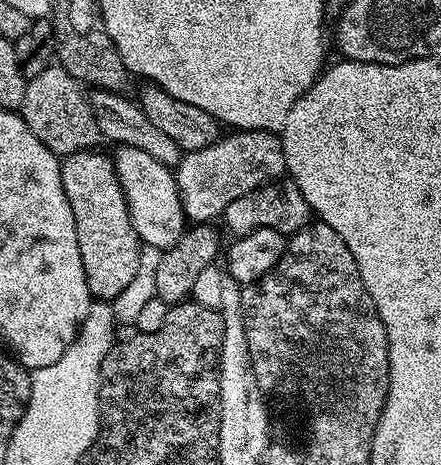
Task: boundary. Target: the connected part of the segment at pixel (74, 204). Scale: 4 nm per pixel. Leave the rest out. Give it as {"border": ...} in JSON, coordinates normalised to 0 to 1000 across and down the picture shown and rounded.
{"border":[[[209,320],[145,333],[134,361],[138,398],[147,406],[156,449],[166,449],[166,475],[175,492],[175,535],[184,535],[184,570],[193,570],[197,611],[218,645],[254,647],[279,622],[290,619],[293,604],[308,594],[324,533],[311,510],[311,492],[302,492],[302,475],[293,467],[288,434],[261,370],[259,340],[249,331],[231,333],[229,327],[231,323]]]}

